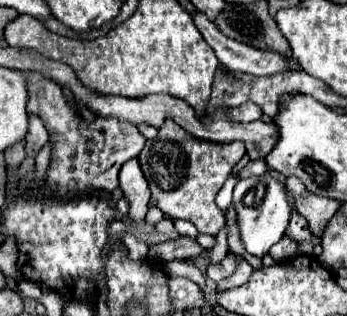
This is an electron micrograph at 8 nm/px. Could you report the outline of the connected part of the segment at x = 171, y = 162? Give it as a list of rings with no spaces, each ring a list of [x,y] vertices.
[[[165,120],[155,140],[147,140],[139,154],[141,170],[149,182],[149,206],[157,206],[167,218],[189,220],[201,234],[215,236],[225,226],[225,214],[215,204],[215,194],[231,174],[233,166],[243,158],[241,142],[205,142],[187,134],[173,120]]]

